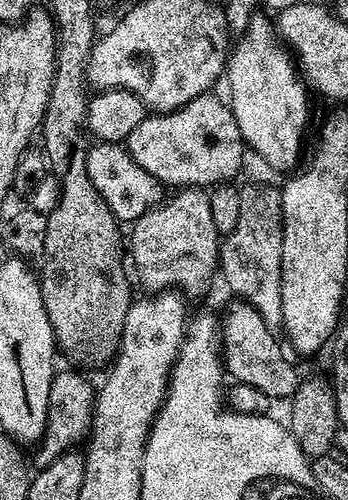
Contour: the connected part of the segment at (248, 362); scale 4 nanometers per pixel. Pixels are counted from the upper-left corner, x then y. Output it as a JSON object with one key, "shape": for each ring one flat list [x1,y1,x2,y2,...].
{"shape":[[233,301,225,312,220,312,219,330,223,348,223,367,228,378,230,375,230,380,254,386,255,389,269,395,273,401,292,400,302,376,297,375,296,369,285,360,285,355,273,336,276,335,274,330,265,324,259,313,255,313,250,303]]}

